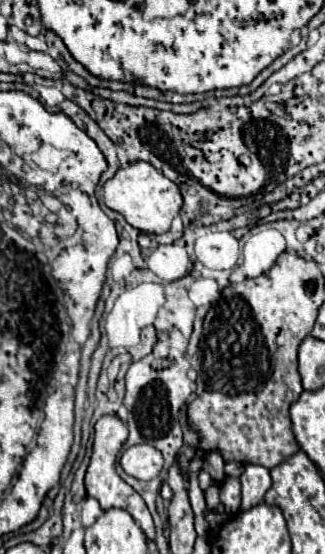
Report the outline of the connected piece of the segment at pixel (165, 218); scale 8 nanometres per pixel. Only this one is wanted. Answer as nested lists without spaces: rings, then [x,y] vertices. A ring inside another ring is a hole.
[[[134,162],[128,168],[120,168],[114,174],[114,178],[110,178],[104,184],[104,196],[102,198],[104,198],[104,204],[110,210],[120,212],[130,226],[134,226],[142,232],[148,232],[148,234],[168,232],[172,218],[182,208],[182,194],[178,190],[178,186],[172,180],[168,180],[166,176],[162,176],[148,162]]]

